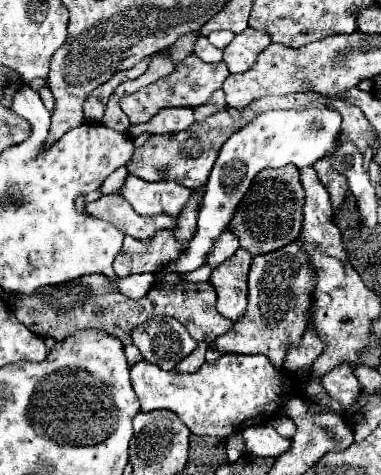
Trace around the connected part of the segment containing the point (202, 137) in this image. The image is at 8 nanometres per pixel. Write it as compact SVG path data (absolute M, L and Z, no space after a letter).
M220 110L212 116L208 116L204 122L192 124L188 130L182 130L178 134L166 134L166 136L150 136L142 146L134 150L134 156L126 164L128 172L134 176L140 176L148 182L158 180L174 180L180 182L186 188L202 188L208 180L208 174L216 162L216 154L220 146L244 126L242 120L232 118L228 110Z

